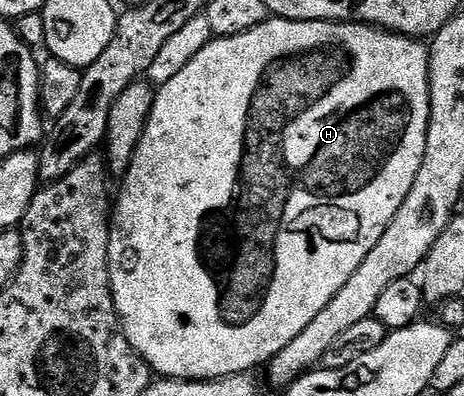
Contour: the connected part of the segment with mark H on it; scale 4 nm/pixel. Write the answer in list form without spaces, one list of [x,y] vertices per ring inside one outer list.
[[[269,18],[261,26],[245,34],[213,38],[207,43],[205,50],[201,50],[201,54],[197,54],[197,58],[193,58],[193,62],[185,66],[185,70],[180,70],[173,78],[169,78],[167,84],[158,85],[147,125],[141,134],[141,142],[133,154],[131,165],[126,172],[122,173],[123,185],[119,188],[119,196],[117,192],[113,200],[109,238],[109,278],[115,299],[115,309],[119,311],[121,331],[129,346],[133,346],[135,353],[148,364],[152,373],[172,380],[216,380],[222,376],[236,376],[239,372],[250,373],[255,370],[251,368],[257,367],[258,364],[266,365],[277,353],[285,350],[285,346],[289,346],[289,342],[293,342],[293,338],[297,338],[297,334],[301,334],[301,330],[305,330],[305,326],[309,326],[309,322],[313,322],[313,318],[317,318],[317,314],[321,314],[321,310],[329,306],[333,294],[337,294],[337,290],[341,290],[341,286],[345,286],[345,282],[353,278],[353,270],[357,270],[357,266],[365,262],[365,254],[369,254],[369,250],[373,250],[373,246],[381,242],[381,234],[385,234],[389,222],[393,222],[393,214],[401,210],[401,202],[405,202],[405,194],[409,194],[413,186],[413,178],[417,178],[417,170],[421,170],[421,162],[425,158],[427,127],[431,117],[430,61],[428,45],[422,39],[402,36],[399,32],[385,28],[376,28],[374,24],[360,24],[349,20]]]

